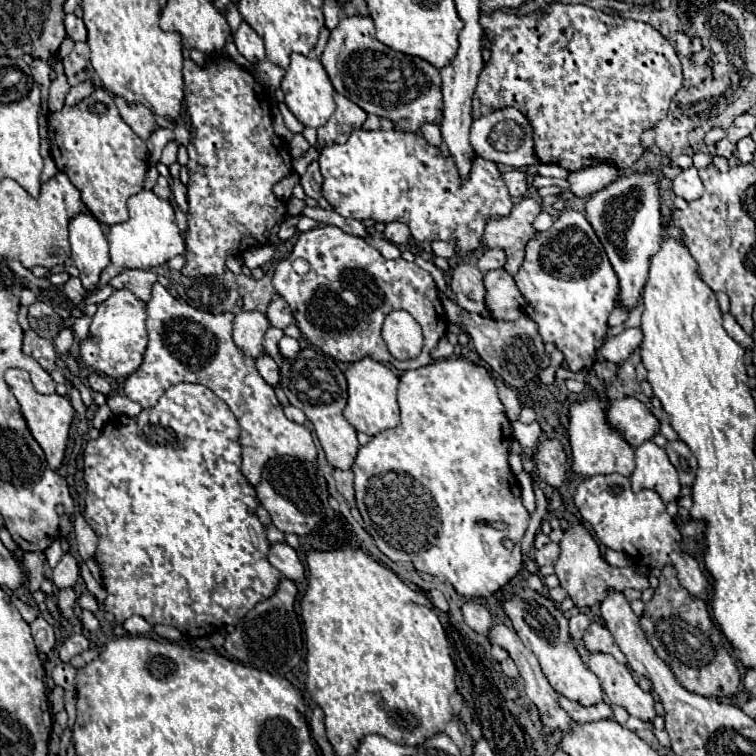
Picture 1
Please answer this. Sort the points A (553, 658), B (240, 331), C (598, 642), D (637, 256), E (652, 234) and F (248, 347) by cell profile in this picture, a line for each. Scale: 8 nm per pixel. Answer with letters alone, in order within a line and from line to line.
A
B F
C
D E

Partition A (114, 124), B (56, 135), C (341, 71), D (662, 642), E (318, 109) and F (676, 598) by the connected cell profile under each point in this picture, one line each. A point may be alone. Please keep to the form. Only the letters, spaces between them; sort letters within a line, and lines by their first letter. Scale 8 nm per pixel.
A B
C
D F
E

